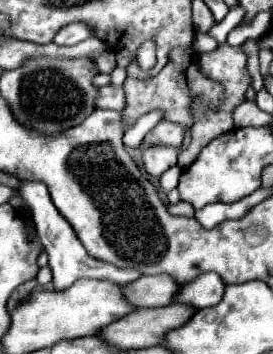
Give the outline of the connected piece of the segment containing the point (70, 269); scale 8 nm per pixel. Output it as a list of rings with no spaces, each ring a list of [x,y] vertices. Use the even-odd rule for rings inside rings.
[[[21,180],[19,182],[19,194],[25,200],[25,204],[31,208],[31,218],[37,230],[37,236],[49,256],[49,268],[53,272],[53,286],[55,290],[65,290],[69,288],[75,280],[79,278],[97,278],[97,280],[113,280],[115,284],[121,284],[121,270],[95,260],[87,254],[87,250],[83,248],[83,244],[79,242],[77,234],[73,232],[73,228],[69,226],[69,222],[59,214],[59,210],[55,208],[55,204],[51,202],[49,190],[43,182],[33,182],[33,180]]]

